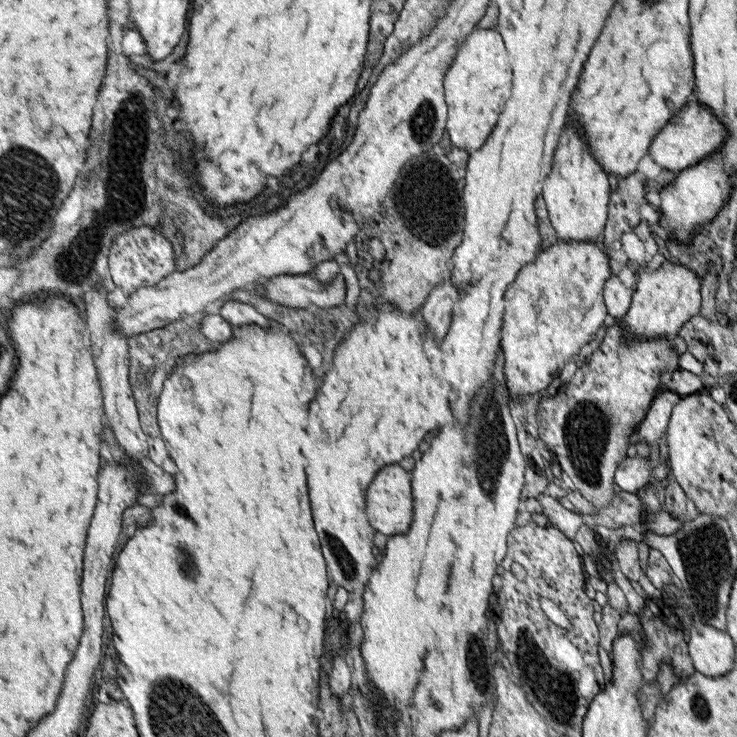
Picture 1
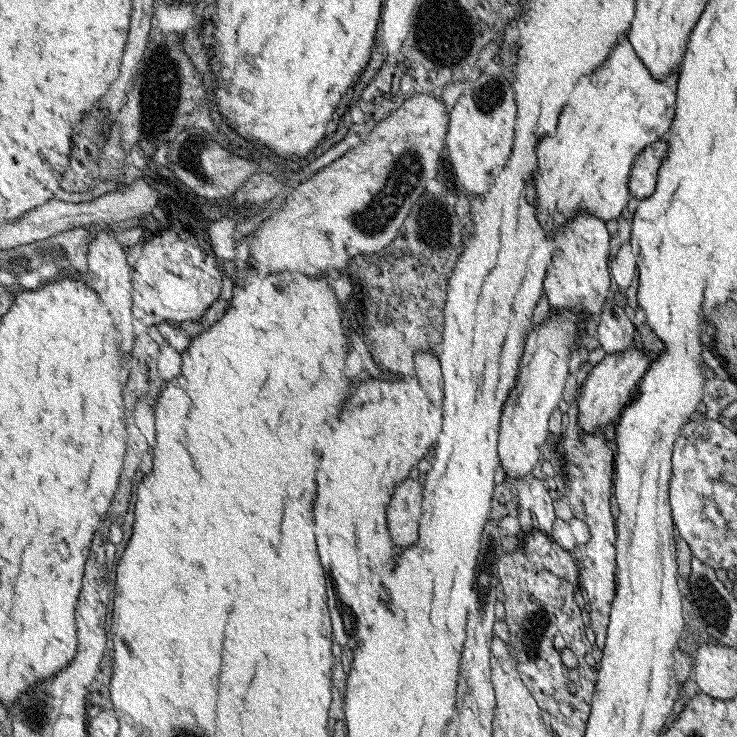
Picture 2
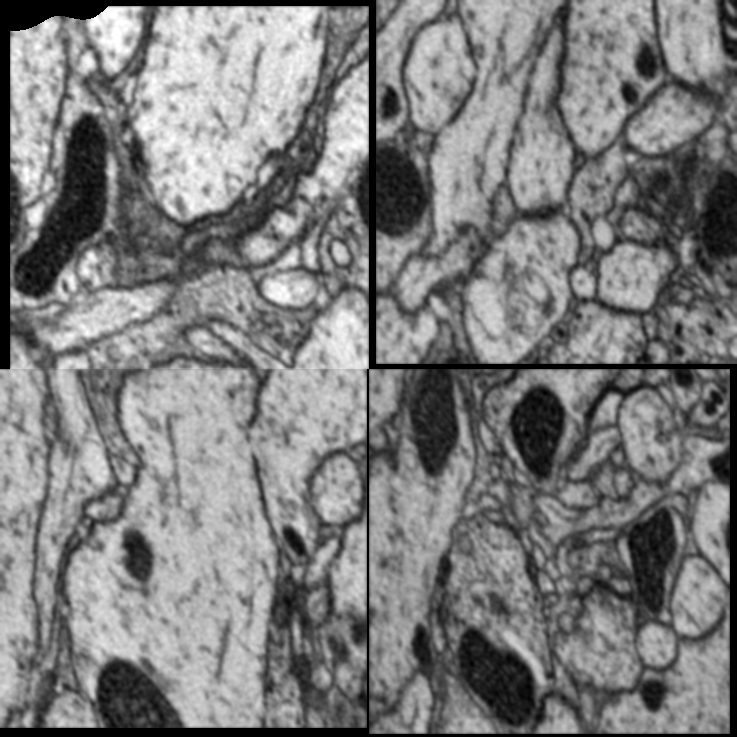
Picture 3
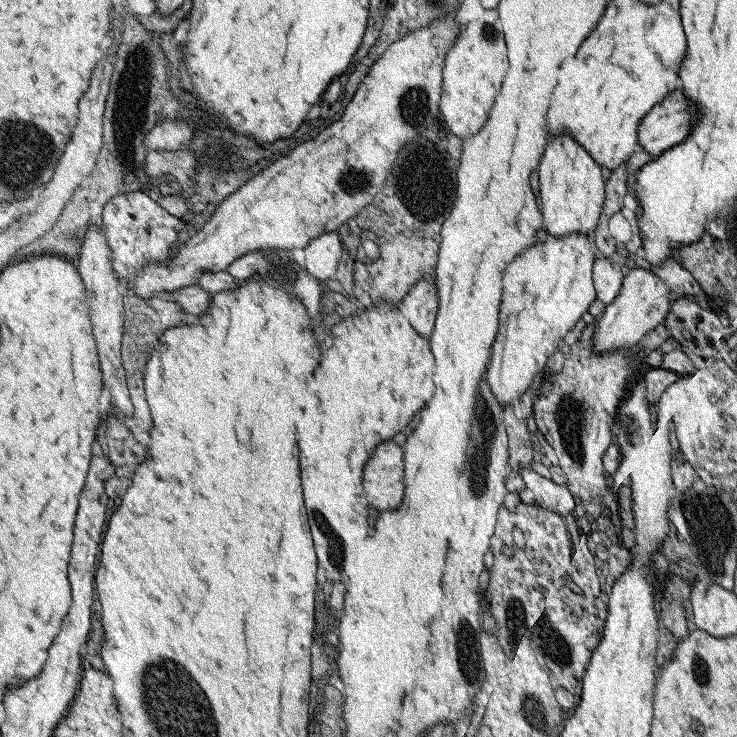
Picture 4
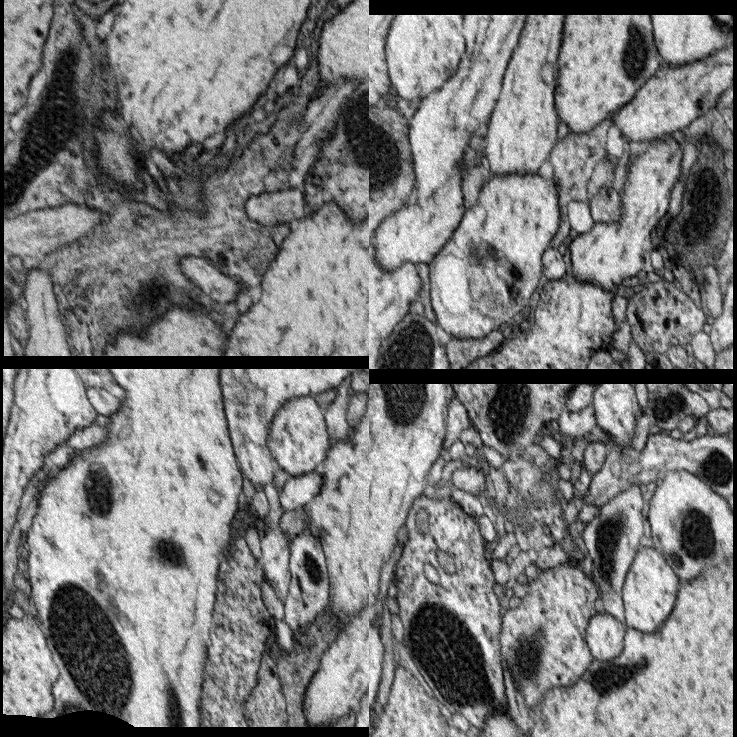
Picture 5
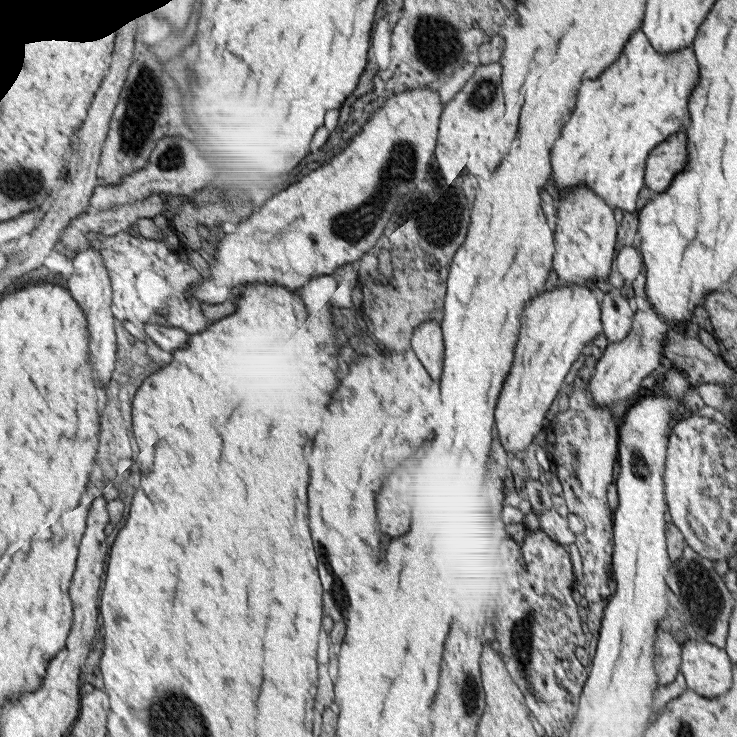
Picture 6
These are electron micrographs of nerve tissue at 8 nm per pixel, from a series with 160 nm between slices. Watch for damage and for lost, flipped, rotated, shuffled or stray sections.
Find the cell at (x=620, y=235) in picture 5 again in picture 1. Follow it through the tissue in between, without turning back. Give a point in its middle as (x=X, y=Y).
(x=664, y=300)

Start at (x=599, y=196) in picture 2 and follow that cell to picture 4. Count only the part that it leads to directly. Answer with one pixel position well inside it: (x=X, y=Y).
(x=634, y=58)

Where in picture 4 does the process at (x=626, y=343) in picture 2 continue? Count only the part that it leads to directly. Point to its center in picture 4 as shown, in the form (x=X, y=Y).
(x=607, y=277)

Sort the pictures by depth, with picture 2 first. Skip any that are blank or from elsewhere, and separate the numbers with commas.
2, 6, 4, 1, 3, 5

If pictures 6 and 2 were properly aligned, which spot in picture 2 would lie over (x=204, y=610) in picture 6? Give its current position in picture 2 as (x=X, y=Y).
(x=203, y=621)

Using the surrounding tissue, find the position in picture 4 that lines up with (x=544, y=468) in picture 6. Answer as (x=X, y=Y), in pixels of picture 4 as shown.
(x=546, y=444)

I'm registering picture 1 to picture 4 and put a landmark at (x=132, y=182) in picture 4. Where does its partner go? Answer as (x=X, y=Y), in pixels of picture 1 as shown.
(x=148, y=216)

